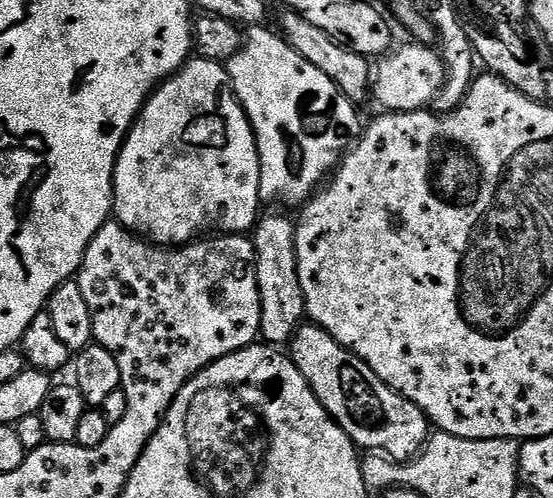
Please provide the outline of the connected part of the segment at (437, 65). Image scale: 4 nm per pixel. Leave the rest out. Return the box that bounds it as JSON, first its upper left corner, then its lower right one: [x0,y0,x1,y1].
[370,42,445,112]

